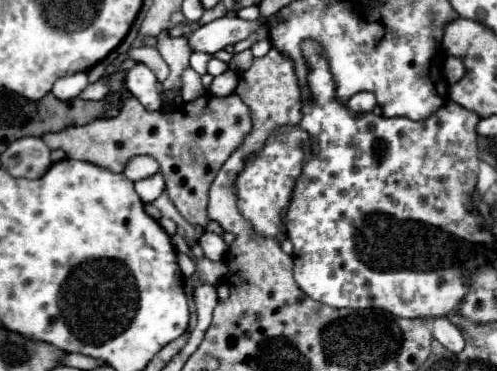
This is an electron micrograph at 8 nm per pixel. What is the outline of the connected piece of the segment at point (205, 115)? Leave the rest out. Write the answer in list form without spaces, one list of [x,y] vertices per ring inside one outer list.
[[[203,94],[197,100],[183,102],[175,108],[171,108],[171,110],[155,110],[155,112],[145,110],[135,96],[129,96],[123,102],[123,108],[121,108],[119,116],[115,116],[115,118],[97,118],[97,120],[85,124],[85,126],[69,126],[69,128],[63,128],[61,132],[47,132],[47,134],[41,136],[41,140],[51,150],[61,148],[67,154],[67,158],[91,162],[91,164],[107,168],[111,172],[123,172],[125,164],[133,156],[139,156],[139,154],[153,156],[161,166],[161,174],[163,174],[163,180],[165,180],[165,190],[167,190],[171,202],[175,204],[175,208],[179,210],[179,214],[189,224],[209,224],[209,218],[207,218],[209,186],[211,186],[213,178],[217,176],[219,168],[225,164],[225,160],[241,146],[243,138],[251,132],[251,128],[253,128],[253,124],[251,124],[249,108],[237,94],[229,94],[225,98],[219,98],[219,96],[213,96],[213,94]]]

